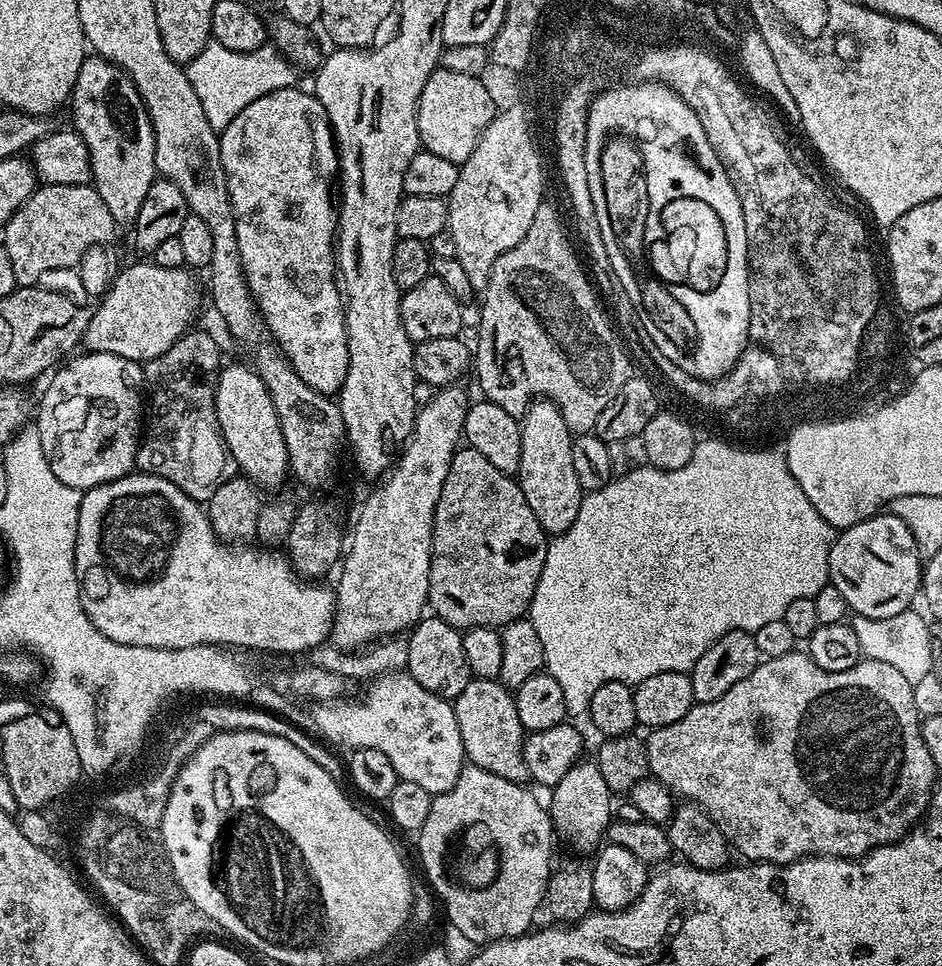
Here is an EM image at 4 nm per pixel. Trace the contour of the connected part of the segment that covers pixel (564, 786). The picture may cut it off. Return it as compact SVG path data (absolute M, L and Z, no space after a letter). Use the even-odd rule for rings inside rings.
M582 758L570 770L566 770L562 782L550 789L552 804L550 815L555 835L560 836L572 848L591 853L601 847L609 824L614 820L614 793L602 778L595 759ZM592 848L592 849L591 849Z

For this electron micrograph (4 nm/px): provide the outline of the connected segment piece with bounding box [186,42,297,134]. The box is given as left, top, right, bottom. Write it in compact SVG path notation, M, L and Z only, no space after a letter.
M209 42L200 51L198 58L186 66L186 71L194 86L194 94L198 94L198 102L202 102L202 110L206 110L206 122L210 122L217 134L230 126L230 122L234 122L234 118L238 118L238 114L250 106L250 102L297 83L297 69L275 46L265 46L253 52L235 52L226 50L226 46L221 44Z

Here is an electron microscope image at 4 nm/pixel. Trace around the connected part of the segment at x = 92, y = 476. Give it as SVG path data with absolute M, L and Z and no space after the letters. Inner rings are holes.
M85 351L83 355L77 355L55 369L56 377L49 382L48 389L40 400L38 427L42 450L50 462L50 470L54 470L54 474L66 482L66 486L87 490L97 488L100 484L109 484L133 471L138 437L142 432L140 388L142 392L146 381L143 367L137 361L101 352Z

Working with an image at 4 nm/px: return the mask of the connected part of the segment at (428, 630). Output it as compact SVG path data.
M428 614L412 625L406 639L408 675L414 678L414 682L418 682L418 686L430 690L430 694L438 694L446 701L455 702L458 694L462 694L462 690L466 690L466 686L474 678L462 647L461 629L450 626L450 622L438 615Z

